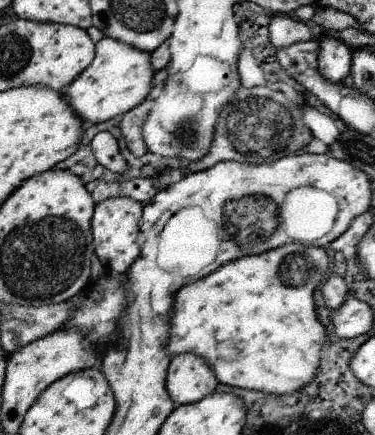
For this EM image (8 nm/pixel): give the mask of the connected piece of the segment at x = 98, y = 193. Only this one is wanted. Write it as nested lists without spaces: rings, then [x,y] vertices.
[[[131,178],[127,182],[89,182],[85,184],[85,190],[93,196],[95,204],[109,198],[131,198],[143,206],[159,192],[153,188],[149,178]]]

